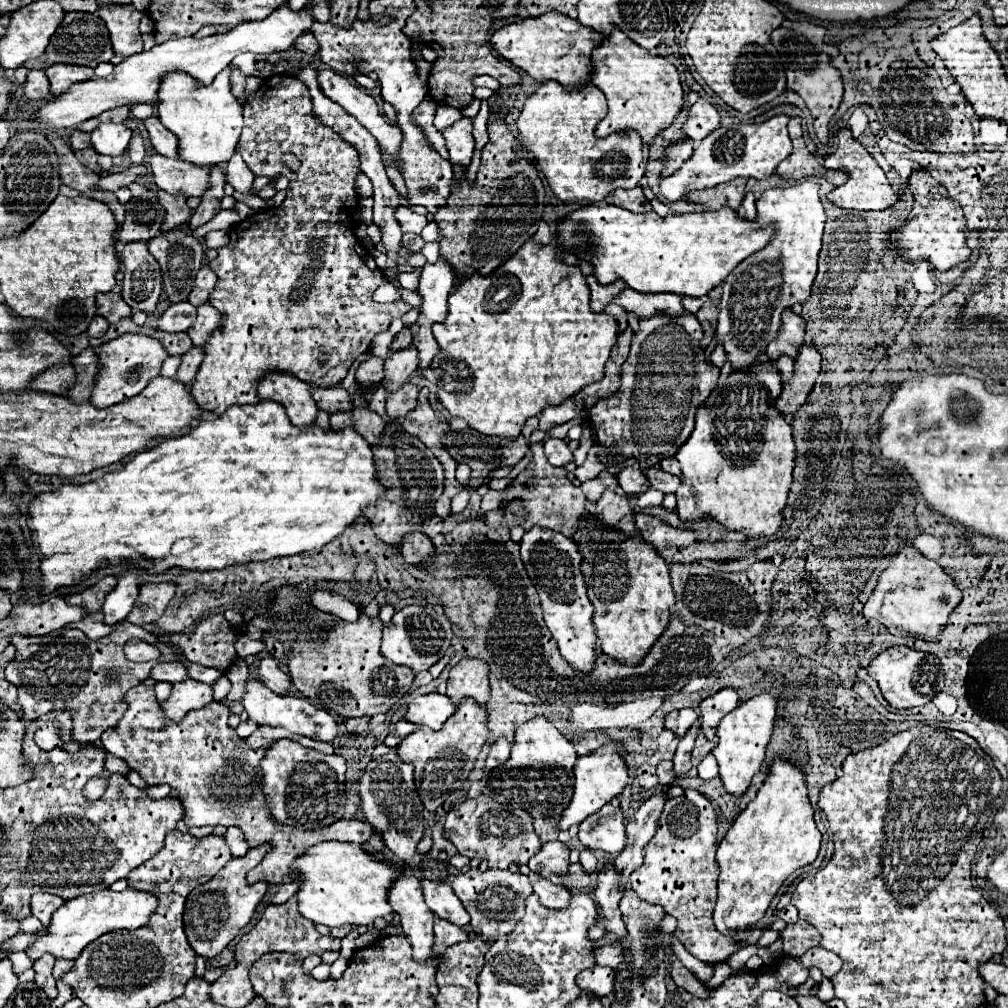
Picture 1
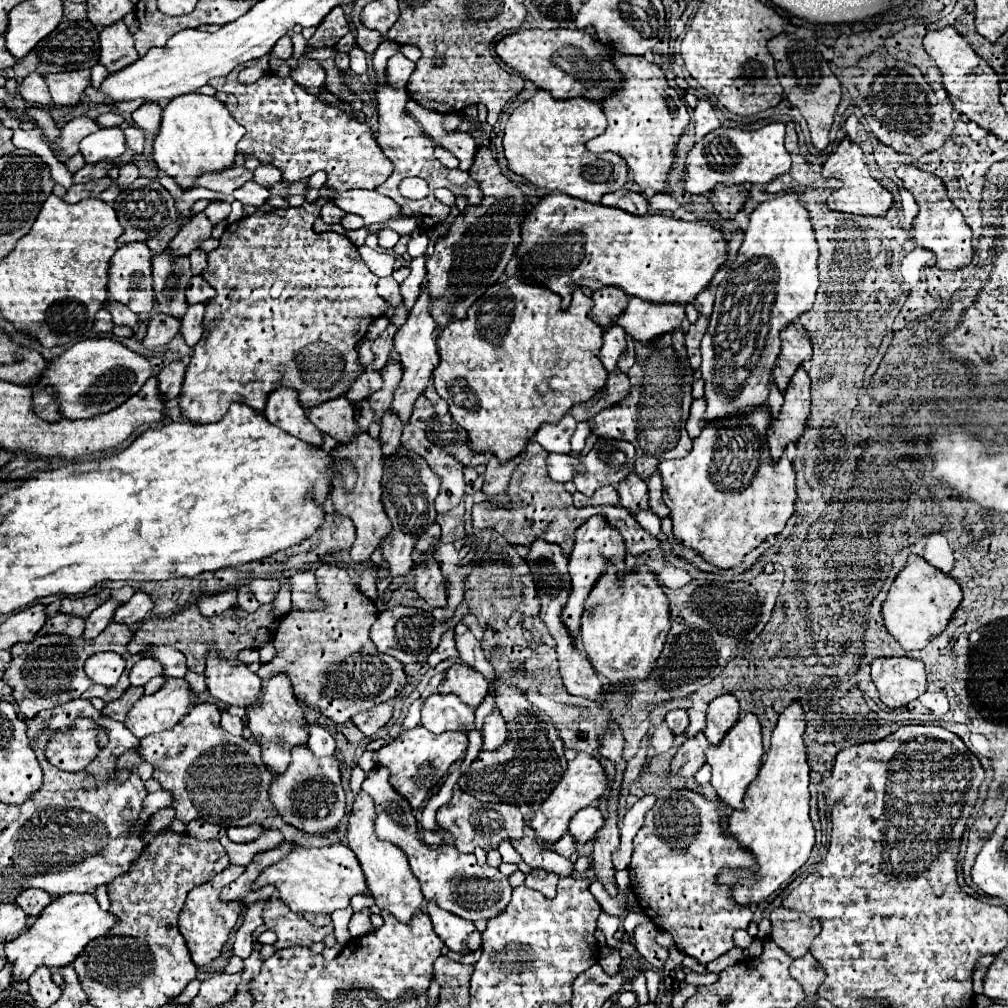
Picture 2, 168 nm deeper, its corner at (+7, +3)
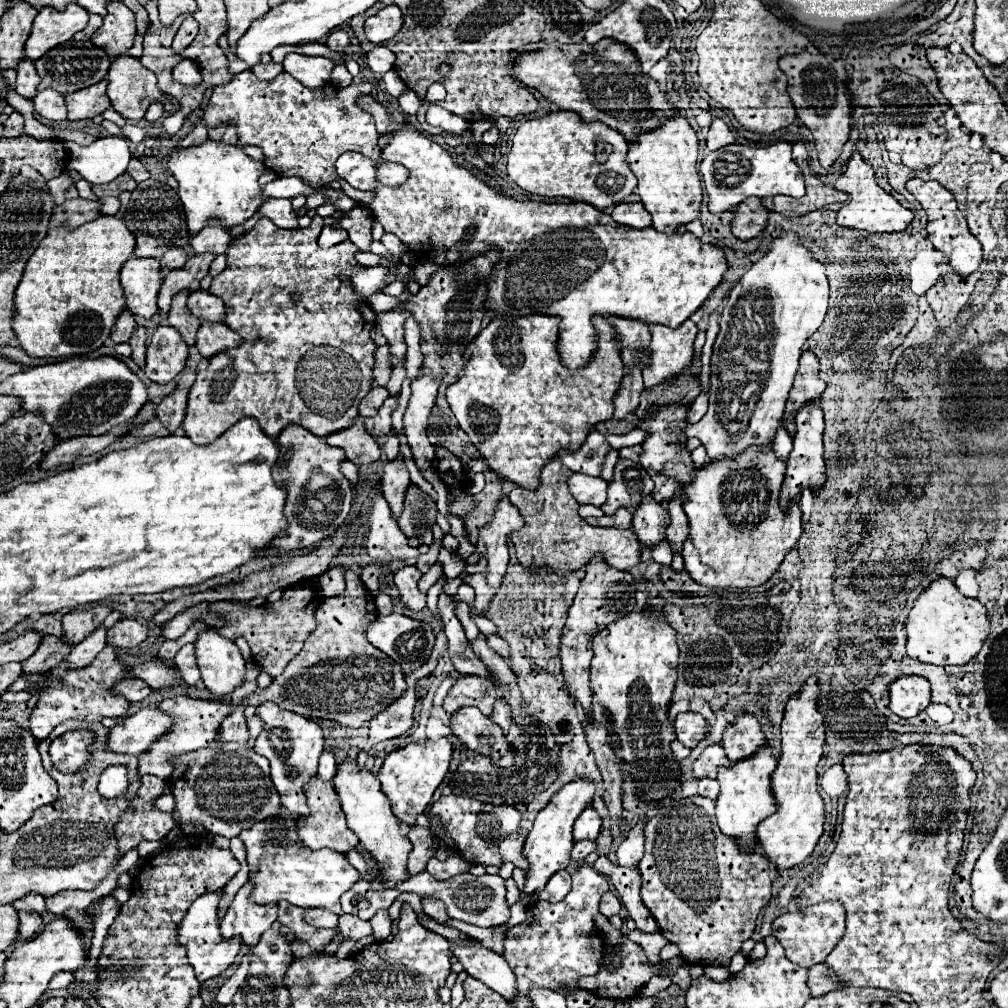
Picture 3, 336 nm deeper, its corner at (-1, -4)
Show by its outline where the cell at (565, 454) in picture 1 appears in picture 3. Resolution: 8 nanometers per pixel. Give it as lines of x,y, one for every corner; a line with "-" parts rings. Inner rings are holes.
572,474
568,480
568,488
578,504
592,504
592,506
600,508
606,502
608,484
602,478

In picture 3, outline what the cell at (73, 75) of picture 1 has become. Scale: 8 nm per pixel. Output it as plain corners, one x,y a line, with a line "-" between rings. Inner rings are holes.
106,80
94,84
92,88
68,94
66,106
68,106
68,120
86,120
106,112
110,108
110,100
106,96

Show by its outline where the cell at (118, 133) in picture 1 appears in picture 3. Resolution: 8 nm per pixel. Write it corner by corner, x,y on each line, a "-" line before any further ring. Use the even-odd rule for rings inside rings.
106,136
90,146
72,146
68,168
74,168
90,184
108,184
126,172
130,156
124,138

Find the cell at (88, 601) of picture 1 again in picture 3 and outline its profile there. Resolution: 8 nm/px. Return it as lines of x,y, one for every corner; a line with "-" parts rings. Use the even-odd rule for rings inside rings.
94,606
84,610
72,610
62,618
64,638
68,644
82,642
90,632
102,626
104,618
112,612
110,606

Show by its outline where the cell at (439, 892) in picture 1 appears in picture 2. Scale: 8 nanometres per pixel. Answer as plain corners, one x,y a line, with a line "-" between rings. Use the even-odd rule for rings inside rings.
428,901
428,915
434,923
436,935
448,945
448,949
468,953
480,947
482,935
472,921
464,921
446,909
440,909
434,901
-
462,943
468,943
468,947
462,947

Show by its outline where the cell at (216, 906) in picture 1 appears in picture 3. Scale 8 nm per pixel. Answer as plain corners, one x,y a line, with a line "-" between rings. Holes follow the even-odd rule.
210,892
210,894
200,896
190,906
190,910
186,912
184,920
178,926
178,944
186,948
188,962
196,970
198,982
220,976
228,966
234,964
234,960
236,960
236,956
240,952
240,946
242,946
240,938
238,940
236,938
230,938
230,940
222,938
220,926
218,926
218,916
216,916
218,914
218,900
220,900
220,892

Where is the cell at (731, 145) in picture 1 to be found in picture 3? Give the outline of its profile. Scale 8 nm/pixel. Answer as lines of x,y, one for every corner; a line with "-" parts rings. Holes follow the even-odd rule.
778,142
766,148
752,148
744,144
730,144
712,154
708,154
700,162
702,184
708,194
708,210
712,214
720,214
726,210
734,210
750,196
772,198
778,194
800,198
804,196
804,176
798,164
790,156
792,146
788,142

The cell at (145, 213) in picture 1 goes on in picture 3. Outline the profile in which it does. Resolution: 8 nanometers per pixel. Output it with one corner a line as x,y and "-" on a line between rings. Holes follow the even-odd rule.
148,178
146,182
140,182
138,188
132,192
130,204
124,214
124,222
136,238
134,256
138,258
158,258
160,260
168,248
172,246
186,248
190,244
184,206
182,206
182,200
178,198
178,192
162,184
156,178

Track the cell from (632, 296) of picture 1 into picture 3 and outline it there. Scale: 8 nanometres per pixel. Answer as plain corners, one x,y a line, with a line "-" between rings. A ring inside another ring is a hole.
686,320
676,330
660,324
650,326
650,330
650,362
642,362
646,388
666,384
672,378
688,372
694,356
692,344
696,338
696,324
692,320

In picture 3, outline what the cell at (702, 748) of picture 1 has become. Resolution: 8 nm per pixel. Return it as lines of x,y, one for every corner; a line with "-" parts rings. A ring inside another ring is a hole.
712,744
712,746
708,746
708,748
702,752
702,756
694,762
694,776
696,776
696,778
706,778
706,776
708,776
708,778
716,778
720,766
730,768
732,762
726,758
722,746

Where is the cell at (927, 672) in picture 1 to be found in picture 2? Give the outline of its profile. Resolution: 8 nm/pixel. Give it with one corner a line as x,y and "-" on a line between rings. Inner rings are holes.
910,657
874,659
872,681
880,691
880,701
890,709
918,699
928,687
924,663

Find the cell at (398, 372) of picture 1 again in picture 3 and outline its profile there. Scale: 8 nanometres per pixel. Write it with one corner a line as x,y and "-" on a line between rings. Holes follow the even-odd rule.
386,398
386,402
382,404
382,408
378,410
378,414
374,418
364,418
364,428
368,428
368,434
378,438
378,436
386,436
392,432
392,412
398,406
398,398

